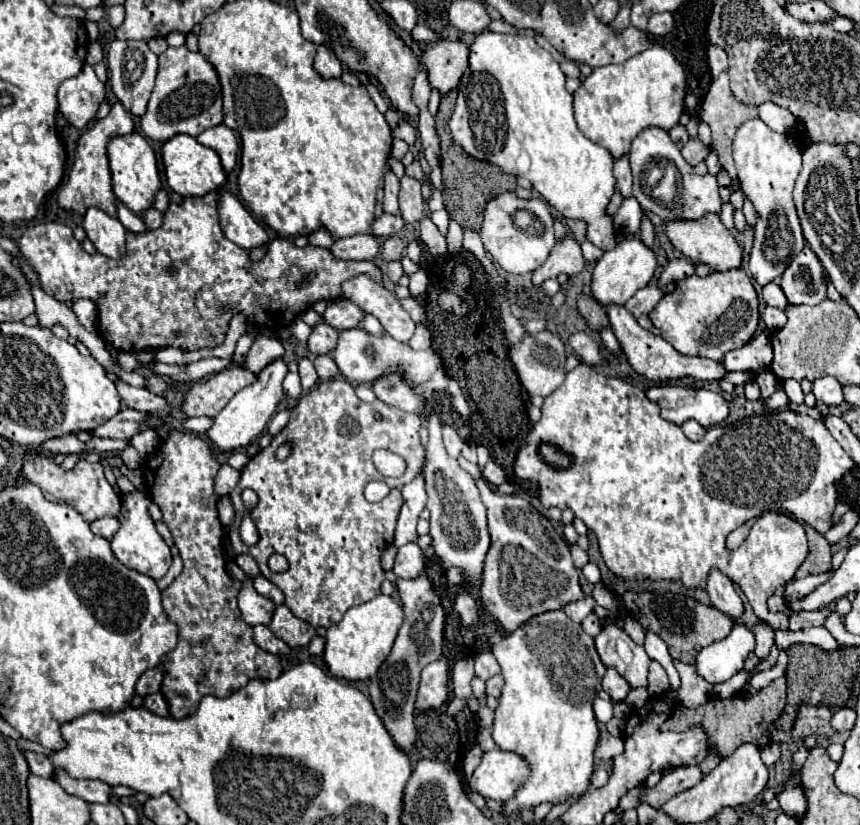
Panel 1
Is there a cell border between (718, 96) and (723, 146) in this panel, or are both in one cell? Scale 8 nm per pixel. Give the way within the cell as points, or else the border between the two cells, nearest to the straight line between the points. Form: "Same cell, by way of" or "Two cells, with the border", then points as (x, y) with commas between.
Same cell, by way of (722, 121)

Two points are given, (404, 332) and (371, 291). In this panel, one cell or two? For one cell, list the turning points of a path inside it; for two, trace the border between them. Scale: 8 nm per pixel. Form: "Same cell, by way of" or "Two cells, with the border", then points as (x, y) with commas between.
Same cell, by way of (393, 330)

